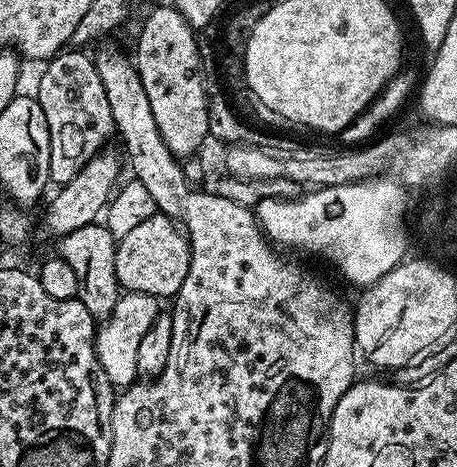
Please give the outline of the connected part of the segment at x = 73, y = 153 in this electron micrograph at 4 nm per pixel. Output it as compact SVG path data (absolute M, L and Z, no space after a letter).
M62 51L44 66L41 82L35 96L43 107L43 115L49 128L51 163L49 179L54 186L66 185L92 157L106 148L105 140L114 136L111 103L107 103L107 91L99 79L94 58L88 52Z

